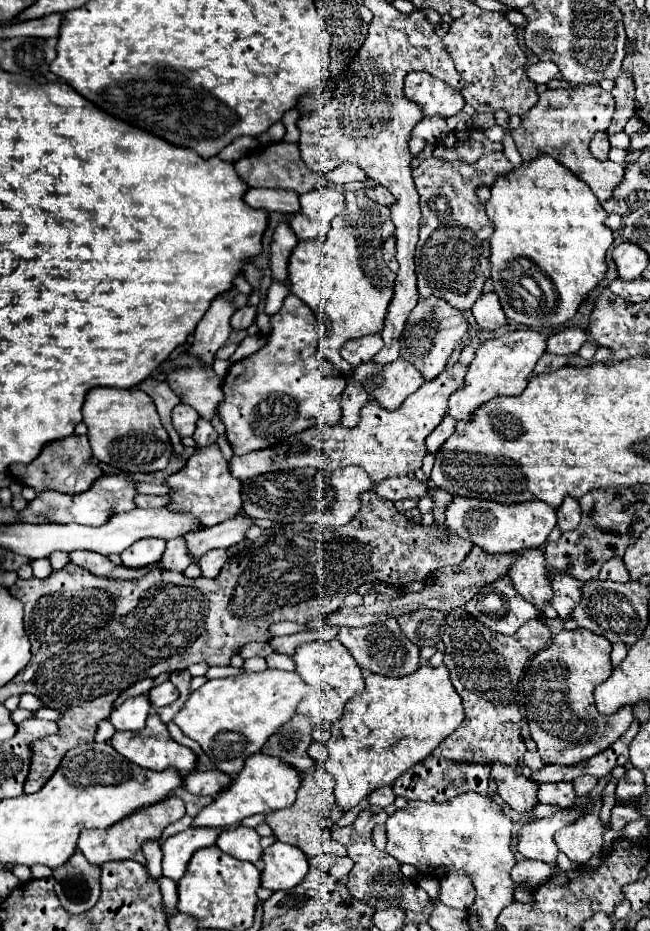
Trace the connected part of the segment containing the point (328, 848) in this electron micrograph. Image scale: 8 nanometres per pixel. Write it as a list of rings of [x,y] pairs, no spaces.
[[[318,766],[314,772],[310,772],[302,778],[296,802],[290,808],[268,812],[266,824],[272,828],[272,832],[278,840],[300,848],[310,858],[320,856],[320,854],[344,856],[346,848],[342,844],[334,842],[328,832],[332,828],[332,824],[342,816],[342,810],[338,810],[338,804],[334,802],[332,790],[334,790],[334,778],[324,770],[324,766]]]

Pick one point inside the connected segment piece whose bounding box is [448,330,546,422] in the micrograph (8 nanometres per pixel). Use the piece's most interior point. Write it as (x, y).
(502, 366)

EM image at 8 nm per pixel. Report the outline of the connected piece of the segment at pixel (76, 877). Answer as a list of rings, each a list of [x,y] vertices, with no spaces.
[[[80,850],[72,858],[52,870],[54,892],[64,910],[84,914],[96,906],[100,898],[100,868],[90,864]]]

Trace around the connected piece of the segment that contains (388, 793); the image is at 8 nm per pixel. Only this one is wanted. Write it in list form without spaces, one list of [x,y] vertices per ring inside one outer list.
[[[384,786],[382,790],[374,790],[374,794],[370,794],[370,798],[368,798],[368,802],[370,804],[376,804],[376,806],[380,806],[380,808],[386,808],[386,806],[390,806],[392,802],[394,802],[394,792],[392,792],[392,788],[390,786]]]

